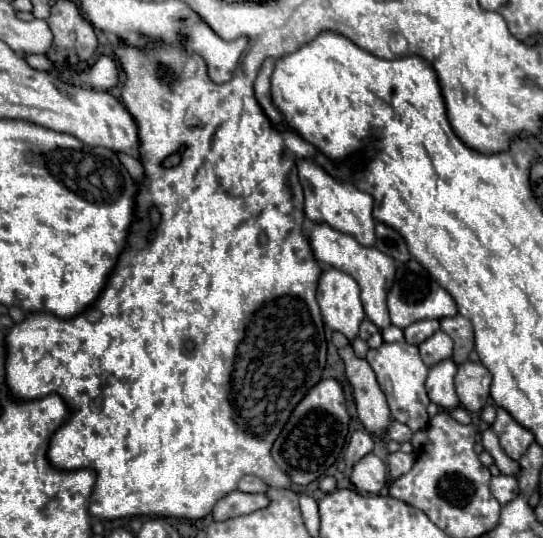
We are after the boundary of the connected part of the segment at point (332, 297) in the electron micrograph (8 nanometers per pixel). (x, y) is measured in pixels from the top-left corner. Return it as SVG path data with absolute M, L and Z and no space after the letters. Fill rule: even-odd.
M328 267L320 275L316 297L324 323L332 331L340 331L352 341L364 319L358 283L348 273Z

